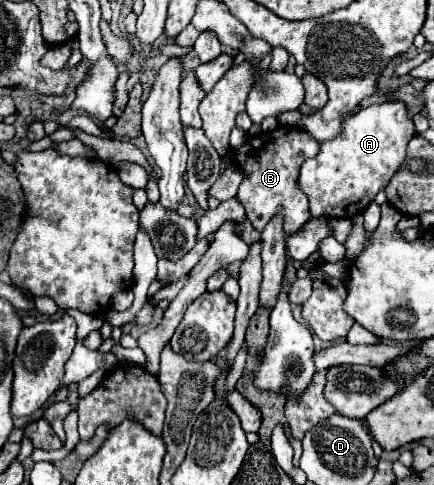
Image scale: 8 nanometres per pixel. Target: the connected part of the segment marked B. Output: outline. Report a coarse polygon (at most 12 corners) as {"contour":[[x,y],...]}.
{"contour":[[279,126],[233,148],[237,200],[255,230],[309,214],[301,164],[319,152],[305,130]]}

